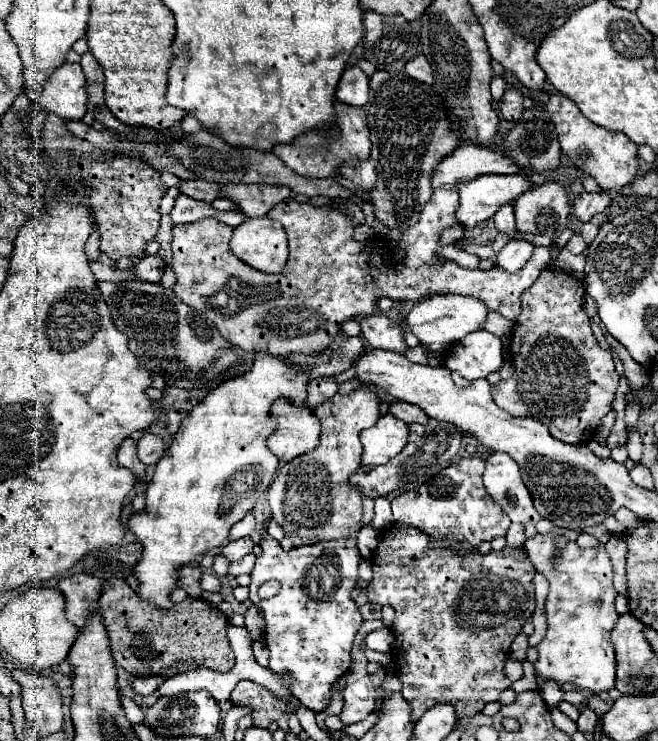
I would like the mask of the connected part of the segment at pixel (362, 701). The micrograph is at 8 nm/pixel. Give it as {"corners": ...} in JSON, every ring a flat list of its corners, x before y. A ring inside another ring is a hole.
{"corners":[[381,620,365,621,355,637,353,643,353,661,351,661,351,669,345,675,347,677,347,685,343,689,343,697,345,697,345,705,343,711,339,715,339,719,345,725,357,723,361,719,365,719,373,709,375,709,375,697,377,691,373,687,373,681,367,673,367,659,363,655,363,651,359,649,359,643,367,637,367,633,375,631,375,629,384,628,386,625]]}

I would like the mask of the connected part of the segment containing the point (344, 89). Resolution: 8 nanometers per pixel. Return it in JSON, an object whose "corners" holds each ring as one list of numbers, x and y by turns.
{"corners":[[349,65,339,81,335,97,349,105,365,105,369,101,369,77,357,65]]}

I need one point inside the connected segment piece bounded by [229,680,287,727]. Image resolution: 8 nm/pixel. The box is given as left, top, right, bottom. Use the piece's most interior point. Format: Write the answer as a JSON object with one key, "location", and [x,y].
{"location":[265,707]}

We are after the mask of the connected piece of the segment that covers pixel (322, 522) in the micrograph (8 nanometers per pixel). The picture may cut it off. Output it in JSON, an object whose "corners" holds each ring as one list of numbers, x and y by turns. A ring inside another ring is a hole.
{"corners":[[359,387,357,391,349,395,335,395,327,403,313,409,313,413,321,421,321,439,319,447,305,457,295,457,283,467,279,467,279,475,275,475,271,487,267,489,269,505,273,519,283,527,285,533,297,535,305,543,315,541,331,541,331,539,357,539,357,533,361,529,361,517,363,517,363,493,349,483,349,477,359,469,361,465,361,441,359,433,361,429,373,427,373,423,379,419,379,397,375,393,375,387]]}

